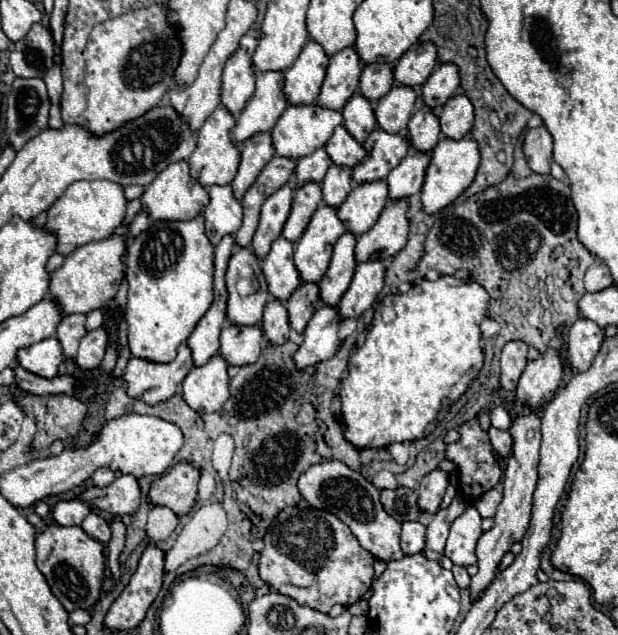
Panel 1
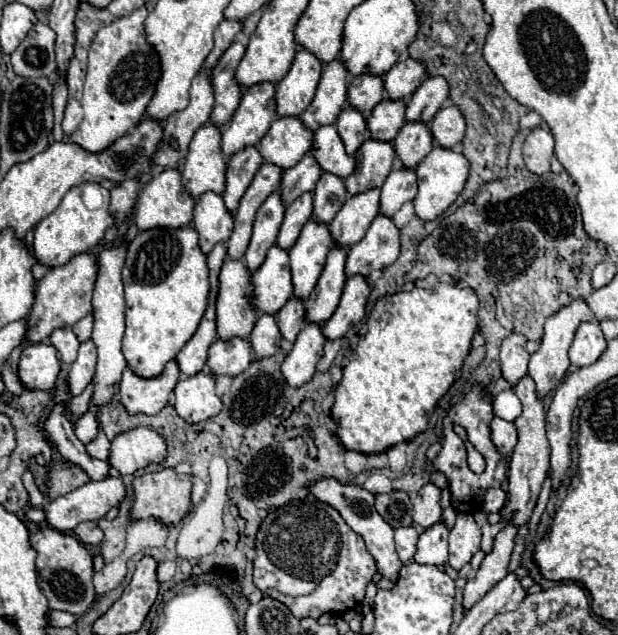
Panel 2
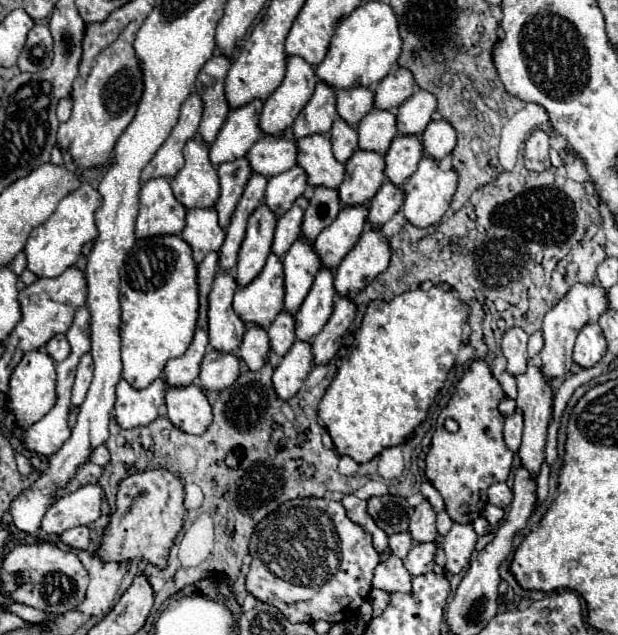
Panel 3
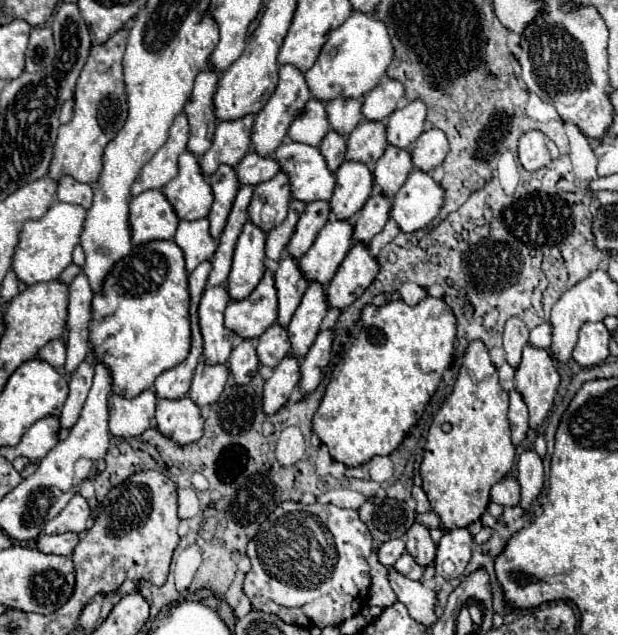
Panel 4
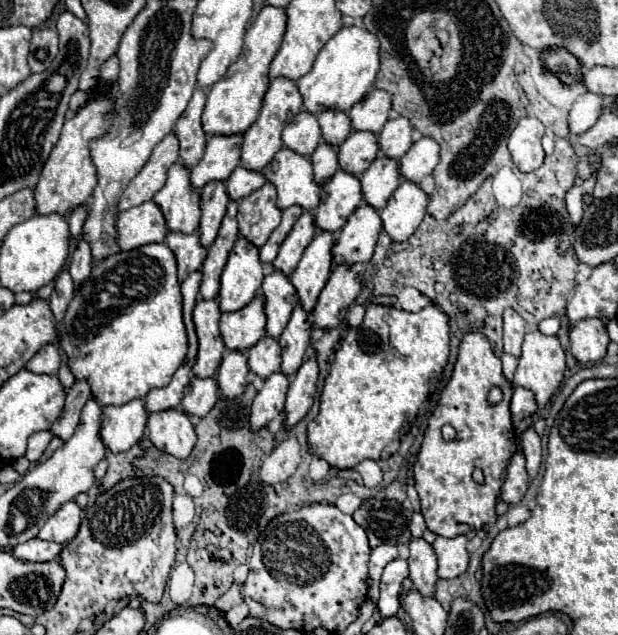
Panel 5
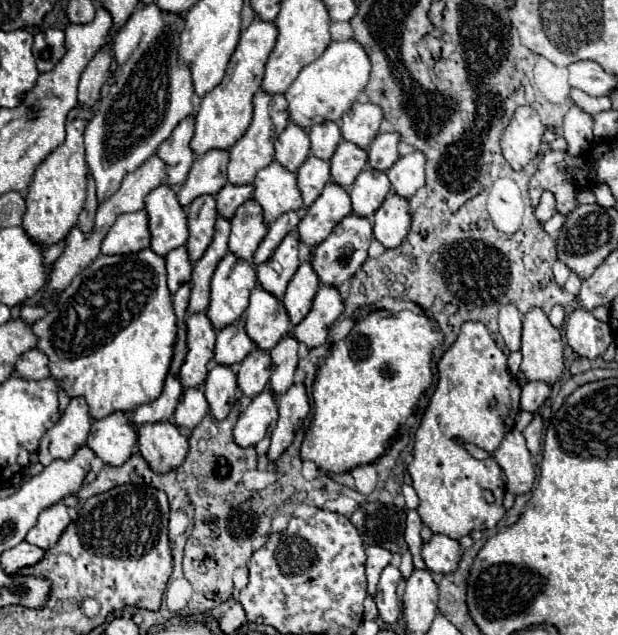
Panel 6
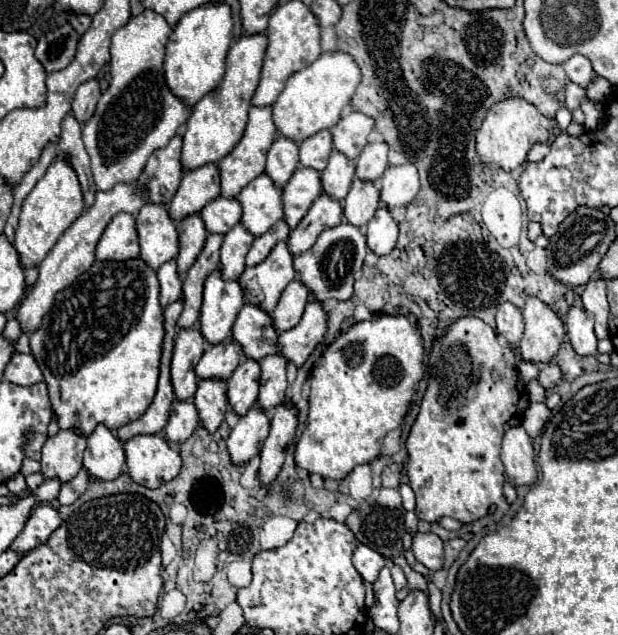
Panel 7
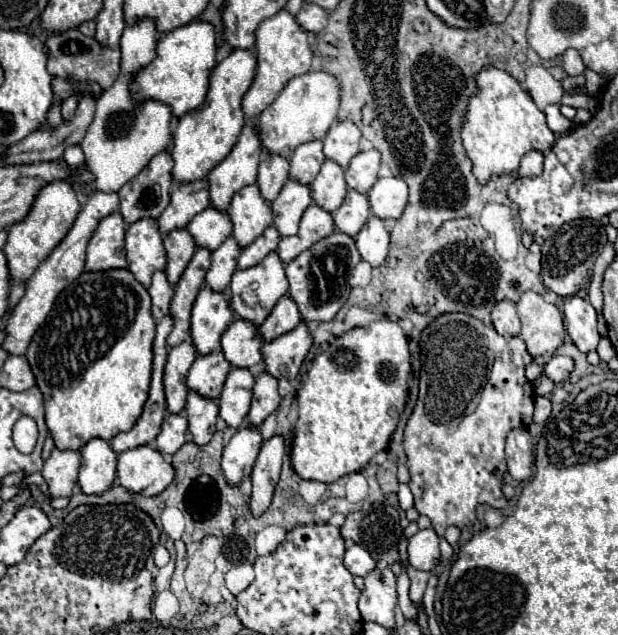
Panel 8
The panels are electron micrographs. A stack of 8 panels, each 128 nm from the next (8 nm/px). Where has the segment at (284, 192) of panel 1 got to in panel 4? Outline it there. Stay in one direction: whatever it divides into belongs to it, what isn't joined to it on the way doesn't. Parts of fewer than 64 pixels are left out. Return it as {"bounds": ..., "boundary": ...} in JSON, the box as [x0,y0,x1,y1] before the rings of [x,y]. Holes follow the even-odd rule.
{"bounds":[228,220,266,300],"boundary":[[[248,220],[236,242],[234,262],[228,276],[228,292],[232,300],[246,298],[258,286],[264,274],[264,246],[266,232]]]}

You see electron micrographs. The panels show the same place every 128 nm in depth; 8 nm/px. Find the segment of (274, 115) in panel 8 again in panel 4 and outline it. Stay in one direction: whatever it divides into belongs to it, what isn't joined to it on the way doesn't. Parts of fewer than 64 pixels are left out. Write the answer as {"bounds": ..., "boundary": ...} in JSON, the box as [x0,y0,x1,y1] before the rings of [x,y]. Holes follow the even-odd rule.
{"bounds":[306,12,394,102],"boundary":[[[354,12],[340,28],[328,34],[316,64],[306,72],[306,82],[312,96],[324,102],[332,98],[362,98],[380,82],[392,58],[394,46],[384,22],[374,14]]]}

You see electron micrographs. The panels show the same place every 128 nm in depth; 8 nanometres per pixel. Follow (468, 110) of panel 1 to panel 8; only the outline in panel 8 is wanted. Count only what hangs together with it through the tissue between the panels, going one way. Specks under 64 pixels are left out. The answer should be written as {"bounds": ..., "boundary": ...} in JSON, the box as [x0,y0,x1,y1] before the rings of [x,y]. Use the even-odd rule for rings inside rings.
{"bounds":[368,178,408,218],"boundary":[[[378,178],[378,182],[368,192],[372,214],[386,218],[400,218],[408,202],[408,186],[402,178]]]}

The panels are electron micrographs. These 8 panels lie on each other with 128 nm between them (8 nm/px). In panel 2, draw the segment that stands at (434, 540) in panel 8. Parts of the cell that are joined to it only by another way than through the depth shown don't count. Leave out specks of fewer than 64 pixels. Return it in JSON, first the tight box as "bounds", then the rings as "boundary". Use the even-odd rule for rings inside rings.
{"bounds":[448,514,480,570],"boundary":[[[458,514],[456,524],[450,530],[450,556],[448,564],[454,570],[460,570],[470,558],[480,550],[480,526],[476,524],[472,514]]]}

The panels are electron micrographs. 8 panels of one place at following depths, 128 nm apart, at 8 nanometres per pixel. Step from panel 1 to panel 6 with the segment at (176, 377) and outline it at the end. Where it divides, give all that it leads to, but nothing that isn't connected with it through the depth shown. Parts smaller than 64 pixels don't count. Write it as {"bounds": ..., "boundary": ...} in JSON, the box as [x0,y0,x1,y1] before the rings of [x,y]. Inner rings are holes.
{"bounds":[88,412,136,466],"boundary":[[[114,412],[94,420],[88,436],[88,446],[110,466],[122,466],[136,448],[136,428],[130,426],[126,412]]]}

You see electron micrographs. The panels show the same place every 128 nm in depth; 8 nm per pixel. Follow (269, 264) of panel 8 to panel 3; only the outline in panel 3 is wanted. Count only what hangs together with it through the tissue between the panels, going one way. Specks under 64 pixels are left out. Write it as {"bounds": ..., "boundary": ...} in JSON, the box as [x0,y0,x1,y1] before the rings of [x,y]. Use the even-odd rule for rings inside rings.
{"bounds":[302,186,340,242],"boundary":[[[316,186],[310,194],[310,204],[304,214],[304,224],[302,224],[302,236],[310,242],[316,240],[316,236],[334,222],[334,218],[340,212],[340,198],[338,190],[326,188],[326,186]]]}

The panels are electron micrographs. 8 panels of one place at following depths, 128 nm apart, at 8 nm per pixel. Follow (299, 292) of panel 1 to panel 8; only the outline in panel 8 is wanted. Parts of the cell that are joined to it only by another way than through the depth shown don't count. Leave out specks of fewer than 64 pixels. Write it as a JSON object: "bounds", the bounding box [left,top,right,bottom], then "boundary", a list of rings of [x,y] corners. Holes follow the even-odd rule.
{"bounds":[218,368,254,428],"boundary":[[[248,368],[230,370],[218,400],[220,416],[226,420],[228,426],[238,428],[246,422],[252,402],[252,386],[254,386],[254,376],[250,374]]]}

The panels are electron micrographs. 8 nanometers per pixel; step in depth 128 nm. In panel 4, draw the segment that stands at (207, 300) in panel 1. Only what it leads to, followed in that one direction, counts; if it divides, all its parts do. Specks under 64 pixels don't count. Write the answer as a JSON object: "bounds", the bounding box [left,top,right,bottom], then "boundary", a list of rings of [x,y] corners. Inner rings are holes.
{"bounds":[90,240,190,398],"boundary":[[[152,240],[134,246],[128,256],[124,256],[108,274],[102,294],[92,300],[92,326],[90,344],[98,360],[106,362],[112,372],[112,392],[124,398],[134,398],[136,394],[152,388],[152,382],[168,368],[178,366],[190,350],[190,318],[188,318],[190,294],[188,294],[188,272],[184,264],[184,254],[174,240]]]}

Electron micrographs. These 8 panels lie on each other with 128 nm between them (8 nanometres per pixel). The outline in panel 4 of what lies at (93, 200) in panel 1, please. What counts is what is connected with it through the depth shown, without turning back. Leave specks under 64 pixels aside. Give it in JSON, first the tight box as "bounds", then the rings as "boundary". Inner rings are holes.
{"bounds":[12,202,86,286],"boundary":[[[54,202],[40,220],[28,220],[20,232],[20,244],[12,262],[12,270],[16,272],[18,280],[28,286],[56,280],[62,274],[62,270],[72,262],[72,250],[80,242],[84,218],[86,208],[66,202]]]}

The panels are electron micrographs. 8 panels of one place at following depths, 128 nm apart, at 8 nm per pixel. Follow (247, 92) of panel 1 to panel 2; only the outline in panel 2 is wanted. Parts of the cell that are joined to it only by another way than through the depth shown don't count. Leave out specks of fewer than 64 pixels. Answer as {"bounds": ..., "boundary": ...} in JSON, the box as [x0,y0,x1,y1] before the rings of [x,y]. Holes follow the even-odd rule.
{"bounds":[210,42,246,126],"boundary":[[[234,42],[224,56],[218,60],[218,64],[212,70],[212,84],[214,84],[214,96],[216,96],[216,104],[212,110],[210,120],[216,126],[224,126],[226,122],[230,122],[230,118],[234,116],[240,98],[242,98],[242,88],[236,82],[236,68],[244,56],[246,48],[240,42]]]}

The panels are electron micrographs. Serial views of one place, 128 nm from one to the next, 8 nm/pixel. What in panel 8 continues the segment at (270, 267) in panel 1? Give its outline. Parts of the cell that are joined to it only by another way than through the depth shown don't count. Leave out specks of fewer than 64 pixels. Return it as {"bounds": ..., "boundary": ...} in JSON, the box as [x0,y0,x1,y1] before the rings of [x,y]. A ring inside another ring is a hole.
{"bounds":[188,350,232,398],"boundary":[[[216,350],[212,354],[198,354],[190,372],[188,372],[188,388],[196,390],[198,394],[206,398],[218,398],[224,386],[224,380],[228,376],[228,370],[232,370],[230,362],[224,358],[222,350]]]}

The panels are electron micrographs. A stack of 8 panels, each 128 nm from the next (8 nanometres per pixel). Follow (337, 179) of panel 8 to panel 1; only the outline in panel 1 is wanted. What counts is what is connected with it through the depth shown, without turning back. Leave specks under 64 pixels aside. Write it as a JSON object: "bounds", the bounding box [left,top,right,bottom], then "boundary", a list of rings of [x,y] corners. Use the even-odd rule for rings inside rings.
{"bounds":[376,86,416,134],"boundary":[[[392,86],[392,90],[382,96],[376,104],[376,122],[382,130],[396,134],[406,130],[416,104],[416,92],[410,86]]]}

